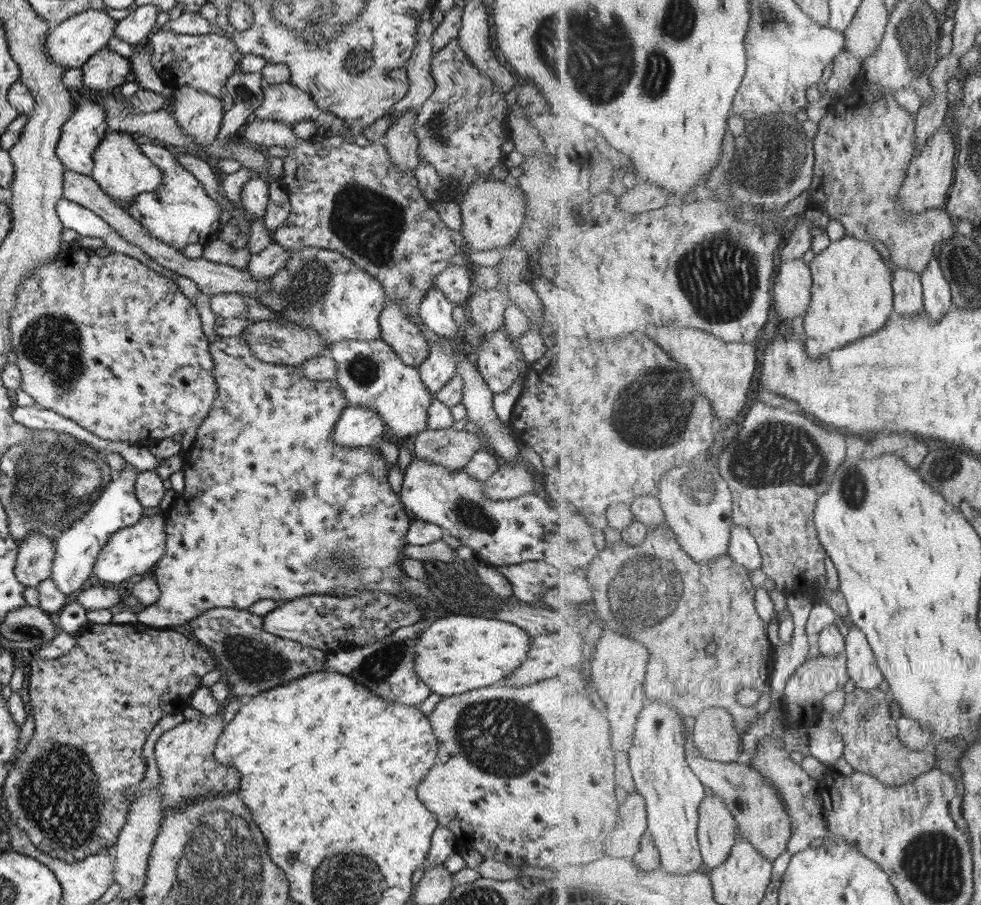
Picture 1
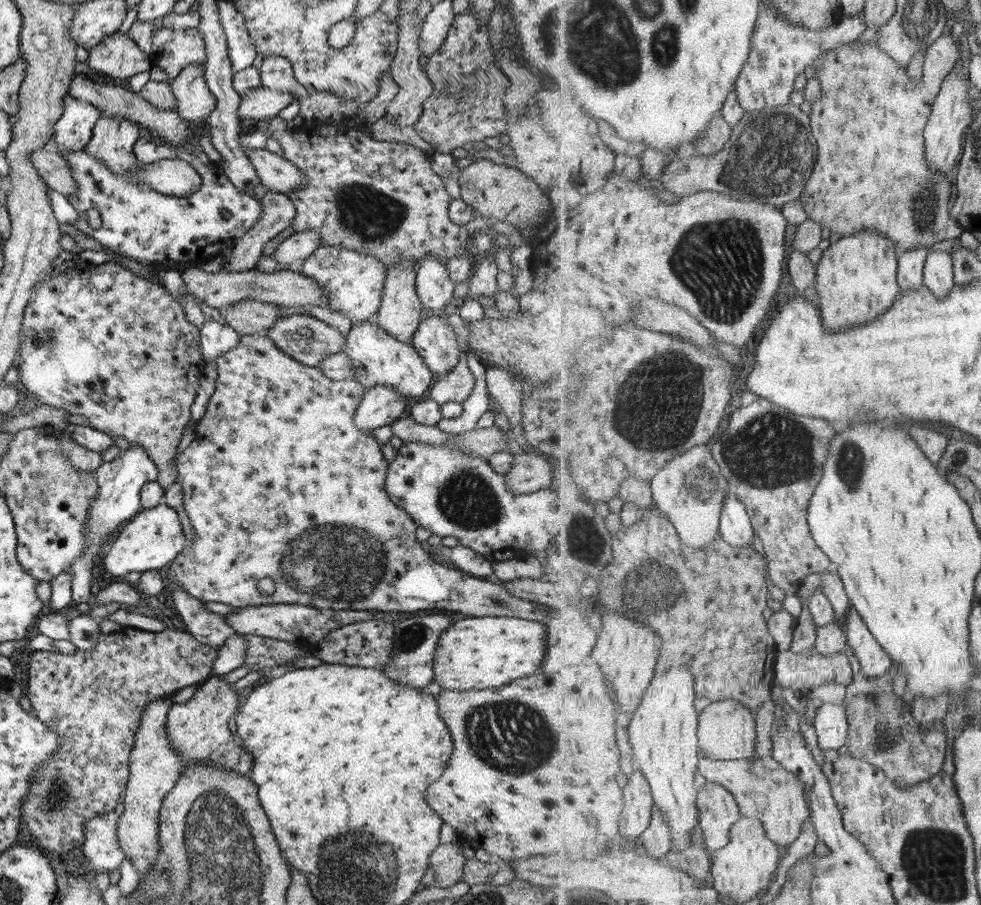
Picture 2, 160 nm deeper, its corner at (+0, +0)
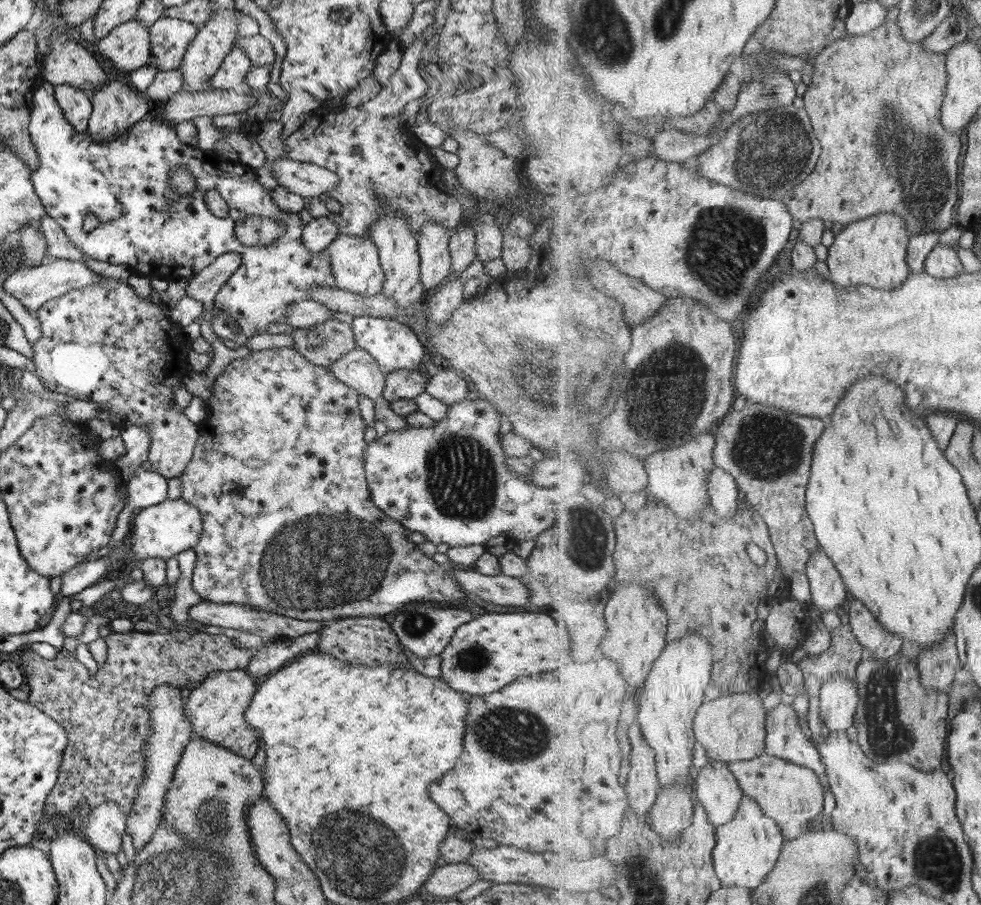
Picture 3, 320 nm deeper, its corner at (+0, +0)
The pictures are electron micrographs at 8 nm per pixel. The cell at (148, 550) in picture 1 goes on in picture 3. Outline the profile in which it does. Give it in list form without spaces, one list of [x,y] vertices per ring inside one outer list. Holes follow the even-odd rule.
[[[181,497],[177,500],[165,498],[157,504],[142,508],[133,513],[130,521],[130,531],[127,534],[127,541],[129,540],[130,542],[129,552],[131,552],[131,555],[127,554],[127,558],[131,556],[137,563],[140,560],[155,557],[167,560],[169,557],[175,557],[176,554],[188,548],[193,548],[200,537],[201,531],[202,520],[200,514],[192,504],[186,503]]]

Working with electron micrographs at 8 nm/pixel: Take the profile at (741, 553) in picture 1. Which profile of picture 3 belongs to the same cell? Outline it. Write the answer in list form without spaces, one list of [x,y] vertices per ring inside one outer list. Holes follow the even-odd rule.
[[[715,467],[708,478],[708,493],[711,504],[717,509],[719,516],[732,519],[738,511],[739,485],[724,468]]]

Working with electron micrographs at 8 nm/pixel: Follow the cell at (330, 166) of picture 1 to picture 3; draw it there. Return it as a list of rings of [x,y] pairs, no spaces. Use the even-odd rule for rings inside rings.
[[[431,24],[411,47],[404,48],[398,67],[373,98],[356,107],[345,107],[341,112],[323,114],[321,126],[319,116],[304,120],[284,141],[287,159],[323,167],[336,174],[335,189],[324,196],[305,199],[304,208],[308,208],[312,218],[325,216],[333,222],[338,235],[369,237],[369,230],[383,216],[383,208],[391,214],[401,214],[413,236],[429,222],[445,228],[448,238],[463,225],[457,197],[441,181],[443,168],[431,160],[428,147],[417,141],[411,131],[405,133],[397,125],[401,108],[415,103],[426,91],[419,63],[421,45],[430,29]],[[325,197],[341,205],[337,214],[324,208]]]

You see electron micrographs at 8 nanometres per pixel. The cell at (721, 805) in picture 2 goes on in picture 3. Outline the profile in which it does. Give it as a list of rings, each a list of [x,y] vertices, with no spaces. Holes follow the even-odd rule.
[[[708,760],[708,763],[693,776],[695,799],[703,804],[709,820],[716,826],[731,822],[744,799],[744,790],[729,763]]]

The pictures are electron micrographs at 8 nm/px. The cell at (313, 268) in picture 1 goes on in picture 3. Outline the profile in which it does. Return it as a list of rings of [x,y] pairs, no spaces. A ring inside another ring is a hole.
[[[337,235],[324,250],[329,258],[329,268],[337,289],[361,296],[373,296],[382,292],[384,272],[378,262],[378,253],[370,237]]]

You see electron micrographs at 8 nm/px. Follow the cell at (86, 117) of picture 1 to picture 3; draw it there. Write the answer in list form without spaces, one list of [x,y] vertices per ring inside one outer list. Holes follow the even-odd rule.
[[[58,84],[53,87],[53,96],[74,132],[84,133],[92,111],[92,104],[84,92],[68,84]]]

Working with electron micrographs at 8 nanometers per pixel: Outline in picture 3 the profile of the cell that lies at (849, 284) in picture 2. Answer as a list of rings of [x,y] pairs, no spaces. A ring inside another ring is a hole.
[[[881,214],[844,226],[828,248],[830,280],[839,288],[869,285],[890,290],[899,288],[911,275],[907,261],[911,233],[899,214]]]

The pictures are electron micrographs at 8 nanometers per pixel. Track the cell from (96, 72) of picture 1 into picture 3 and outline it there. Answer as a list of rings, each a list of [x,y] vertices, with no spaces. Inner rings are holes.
[[[131,19],[115,26],[107,36],[94,40],[92,48],[117,70],[133,72],[149,60],[148,28],[140,20]]]

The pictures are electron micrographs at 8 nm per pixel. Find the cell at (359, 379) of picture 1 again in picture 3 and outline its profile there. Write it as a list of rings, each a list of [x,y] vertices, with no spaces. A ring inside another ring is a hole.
[[[363,314],[353,317],[350,328],[356,346],[366,350],[375,359],[378,366],[385,370],[385,373],[401,369],[412,371],[421,367],[423,346],[407,326],[391,319],[369,317]]]

